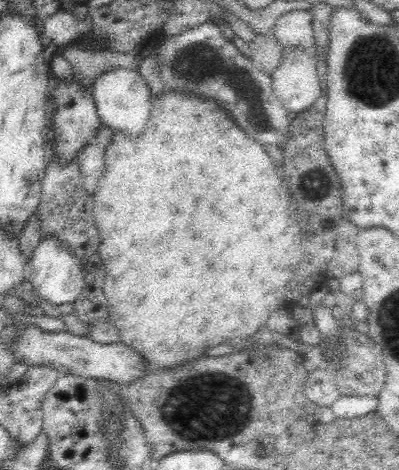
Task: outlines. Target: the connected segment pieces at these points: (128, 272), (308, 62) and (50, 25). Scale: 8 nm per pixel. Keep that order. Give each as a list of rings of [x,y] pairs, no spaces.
[[[164,94],[160,98],[150,98],[150,120],[146,122],[146,132],[142,136],[125,136],[114,131],[110,148],[105,150],[105,171],[98,179],[94,197],[93,217],[100,232],[100,248],[97,253],[103,262],[103,291],[108,304],[108,317],[120,335],[120,341],[136,351],[143,358],[146,369],[157,372],[185,366],[190,360],[202,356],[206,348],[224,344],[232,338],[246,338],[260,331],[272,312],[283,306],[285,290],[293,284],[292,276],[302,260],[301,228],[298,224],[292,200],[289,197],[280,169],[264,150],[264,145],[249,137],[232,122],[232,118],[220,110],[212,100],[202,100],[196,96]]]
[[[284,47],[281,55],[282,60],[271,73],[271,87],[283,108],[290,114],[296,115],[310,109],[310,106],[315,104],[321,95],[321,80],[317,73],[316,57],[314,57],[314,53],[310,53],[302,47]]]
[[[60,9],[43,19],[42,35],[50,38],[53,46],[62,48],[67,44],[76,42],[80,38],[77,29],[78,21],[72,13]]]

